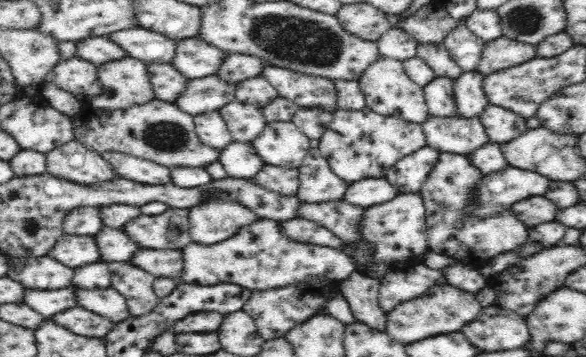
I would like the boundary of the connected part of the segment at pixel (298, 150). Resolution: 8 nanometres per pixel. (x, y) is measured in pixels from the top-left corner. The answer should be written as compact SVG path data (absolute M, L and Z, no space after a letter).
M291 120L289 122L266 123L262 134L252 141L255 152L263 160L264 165L279 166L287 169L299 169L310 151L310 139Z

